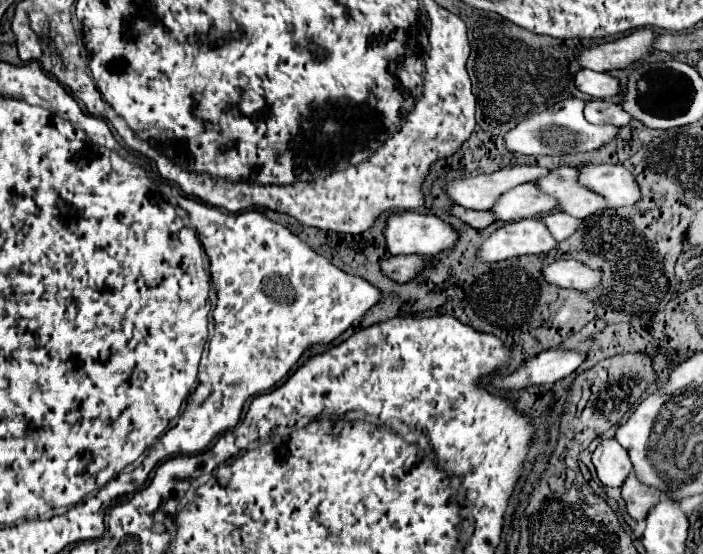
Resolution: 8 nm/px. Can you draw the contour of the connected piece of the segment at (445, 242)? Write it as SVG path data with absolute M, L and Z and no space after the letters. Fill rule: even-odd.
M396 212L386 218L384 238L390 254L430 256L452 248L458 234L432 214Z

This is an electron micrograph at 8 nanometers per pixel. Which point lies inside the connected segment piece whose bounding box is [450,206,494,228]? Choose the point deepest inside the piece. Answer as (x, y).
(476, 219)

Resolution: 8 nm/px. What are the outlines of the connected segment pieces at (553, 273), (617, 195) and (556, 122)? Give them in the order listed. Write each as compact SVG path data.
M556 260L542 268L542 276L548 284L558 288L574 288L574 290L590 290L598 284L598 272L584 268L576 260Z
M590 164L590 166L582 166L582 168L578 168L578 182L584 188L588 188L588 190L596 192L598 196L602 196L610 208L630 206L640 196L638 186L634 184L634 176L630 176L630 172L626 172L626 168L620 166L620 164Z
M566 98L554 104L554 108L536 112L520 120L512 130L504 134L504 146L510 152L518 154L552 154L552 156L562 156L562 154L576 154L576 152L590 152L598 150L602 144L610 142L618 128L610 124L600 124L594 126L584 120L582 116L584 102L578 98Z

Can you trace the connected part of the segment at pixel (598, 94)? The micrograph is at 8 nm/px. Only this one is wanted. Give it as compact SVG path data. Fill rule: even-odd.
M580 70L574 76L574 84L580 92L592 96L592 98L610 98L620 92L618 80L612 78L606 72L594 72L594 70Z

